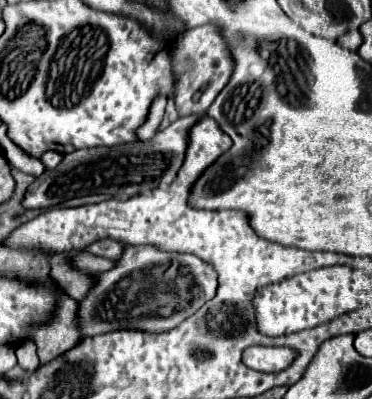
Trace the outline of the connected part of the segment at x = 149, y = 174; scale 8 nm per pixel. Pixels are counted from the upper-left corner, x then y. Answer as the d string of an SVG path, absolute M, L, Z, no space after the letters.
M198 114L178 118L168 128L158 130L158 134L148 142L120 144L112 148L88 148L74 150L66 154L64 160L54 170L38 176L26 190L24 206L26 208L52 208L64 200L86 196L86 194L106 194L116 200L128 200L138 194L146 194L154 188L170 186L184 164L184 154L188 146L188 128L200 120Z

